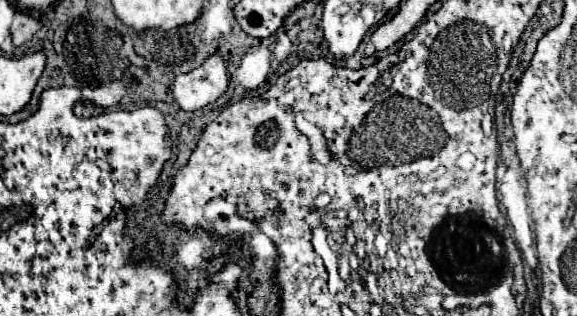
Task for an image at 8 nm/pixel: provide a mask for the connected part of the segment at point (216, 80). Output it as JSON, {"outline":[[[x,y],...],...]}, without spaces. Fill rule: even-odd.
{"outline":[[[210,55],[198,69],[176,77],[174,99],[184,111],[196,111],[214,103],[226,87],[226,65],[218,55]]]}

